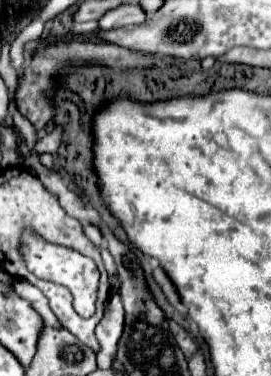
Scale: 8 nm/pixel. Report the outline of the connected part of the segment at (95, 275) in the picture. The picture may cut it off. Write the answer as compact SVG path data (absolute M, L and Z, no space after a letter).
M25 232L23 234L23 254L25 254L25 262L27 268L41 280L65 286L71 296L73 296L73 308L81 318L89 318L95 314L95 302L97 302L97 288L99 288L99 270L95 266L95 262L87 256L81 256L79 252L65 248L65 246L57 246L57 244L45 244L45 240L41 240L39 236L35 236L33 232Z

